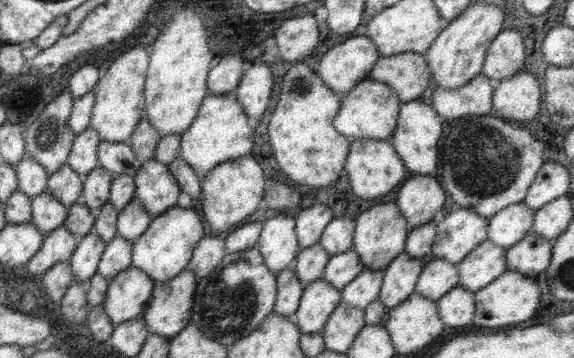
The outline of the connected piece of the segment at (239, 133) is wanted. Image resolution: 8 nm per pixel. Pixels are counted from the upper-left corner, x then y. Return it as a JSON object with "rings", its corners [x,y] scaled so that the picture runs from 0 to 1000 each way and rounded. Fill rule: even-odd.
{"rings":[[[406,254],[390,263],[362,257],[347,291],[338,335],[314,380],[312,439],[321,444],[345,497],[355,497],[376,458],[390,447],[439,430],[443,349],[429,324],[427,307]]]}

